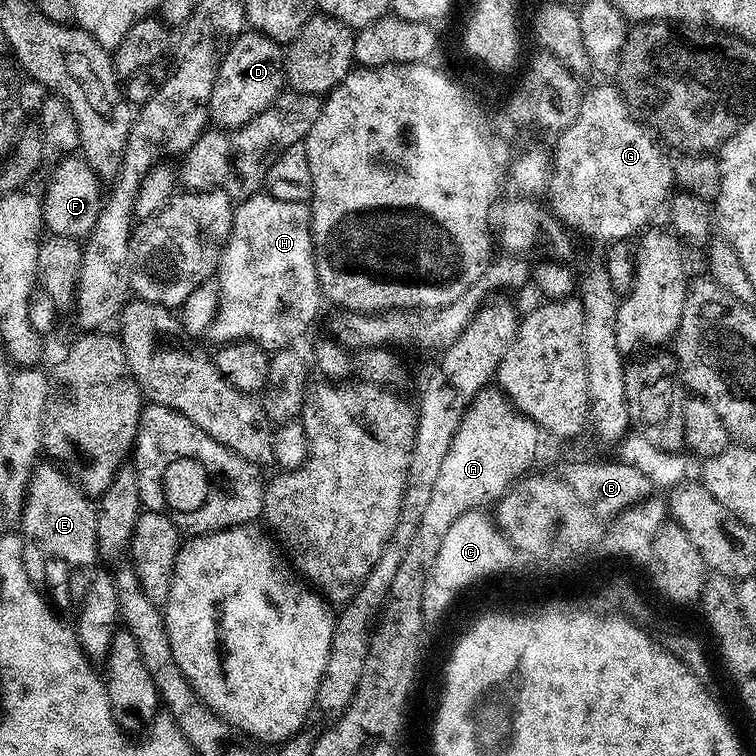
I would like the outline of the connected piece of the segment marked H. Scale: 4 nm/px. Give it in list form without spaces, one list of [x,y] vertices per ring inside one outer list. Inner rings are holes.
[[[257,194],[255,196],[247,196],[235,205],[232,214],[232,229],[228,235],[228,241],[224,247],[224,252],[220,256],[220,267],[218,269],[218,279],[220,282],[220,305],[218,306],[218,314],[214,318],[214,322],[210,322],[206,336],[207,339],[213,340],[213,345],[229,344],[235,340],[253,340],[258,346],[262,346],[265,352],[271,354],[295,345],[296,339],[311,326],[316,320],[316,315],[320,312],[320,300],[322,301],[322,293],[320,283],[318,282],[318,274],[316,273],[316,249],[312,246],[312,213],[308,204],[302,202],[282,202],[282,198],[274,198],[267,194]]]

